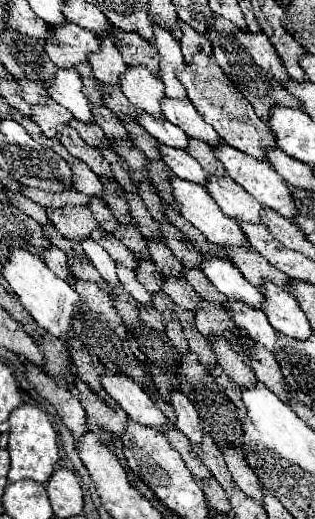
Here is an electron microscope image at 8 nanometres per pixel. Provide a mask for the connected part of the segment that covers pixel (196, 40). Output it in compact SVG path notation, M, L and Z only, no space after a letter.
M179 20L179 26L181 26L181 30L183 30L183 38L181 38L181 52L183 52L183 56L185 56L185 62L191 62L193 60L193 56L197 54L197 52L201 52L203 48L207 48L207 42L203 40L203 36L201 34L197 34L191 26L187 26L185 22L181 22Z

